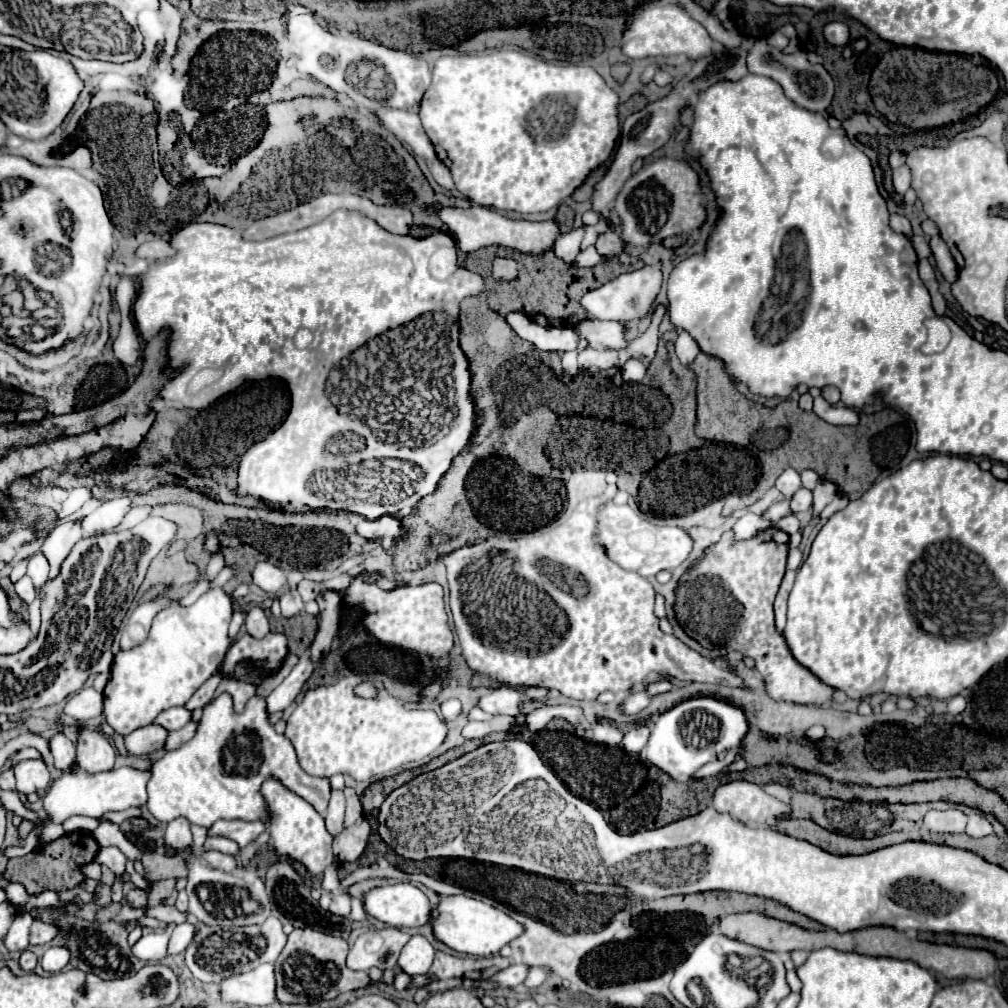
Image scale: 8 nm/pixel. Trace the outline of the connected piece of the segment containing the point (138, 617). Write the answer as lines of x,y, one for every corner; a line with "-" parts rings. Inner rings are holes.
159,594
153,600
139,604
123,628
121,650
131,650
131,648
139,646
147,638
155,614
159,614
159,610
165,610
173,604
177,604
177,602
173,602
167,594

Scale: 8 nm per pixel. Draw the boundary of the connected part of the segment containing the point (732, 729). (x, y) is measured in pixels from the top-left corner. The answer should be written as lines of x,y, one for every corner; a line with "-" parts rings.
711,696
689,698
657,716
649,742
645,746
645,760
667,772
673,780
687,782
701,766
717,760
721,752
737,748
747,730
749,724
741,708

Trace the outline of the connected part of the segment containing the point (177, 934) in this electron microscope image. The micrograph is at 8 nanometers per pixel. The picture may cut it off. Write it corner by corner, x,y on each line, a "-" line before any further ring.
189,922
175,926
175,930
173,930
173,934
171,934
171,942
169,942
169,954
179,954
179,952
183,952
183,950
191,944
195,932
197,932
195,926
189,924

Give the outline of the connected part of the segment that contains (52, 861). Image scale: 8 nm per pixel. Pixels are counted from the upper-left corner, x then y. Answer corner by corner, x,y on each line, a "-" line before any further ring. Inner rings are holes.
85,834
85,836
63,836
47,846
43,846
43,850
39,854
31,852
27,856
21,858
13,858
7,864
7,872
3,874
3,878
7,878
9,882
21,882
27,892
35,894
35,892
43,892
43,890
69,890
81,884
83,876
81,876
81,866
91,862
95,858
99,850
99,844
95,842
93,834

